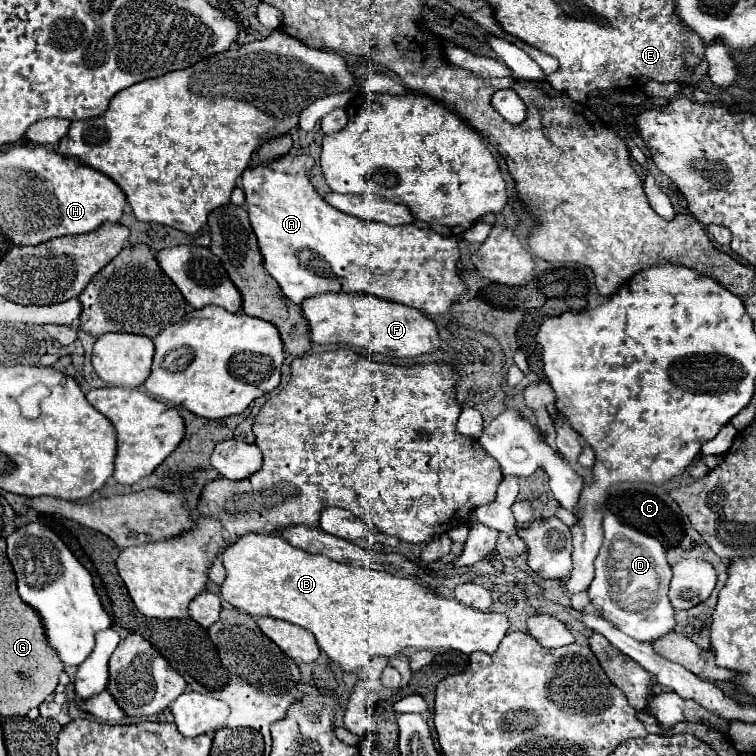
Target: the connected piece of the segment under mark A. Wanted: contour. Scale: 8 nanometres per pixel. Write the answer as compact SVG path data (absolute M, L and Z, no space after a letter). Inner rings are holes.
M284 155L268 165L250 165L242 173L242 187L246 195L246 211L250 213L252 229L258 237L258 247L264 259L264 267L278 281L284 295L300 305L306 297L346 291L346 293L372 293L388 301L404 303L420 309L426 315L448 313L450 303L460 297L466 287L458 277L456 263L460 261L458 241L434 233L432 229L420 229L416 225L390 227L384 223L374 223L366 219L356 219L354 215L342 213L328 205L322 195L316 193L308 179L310 169L316 165L310 155Z

